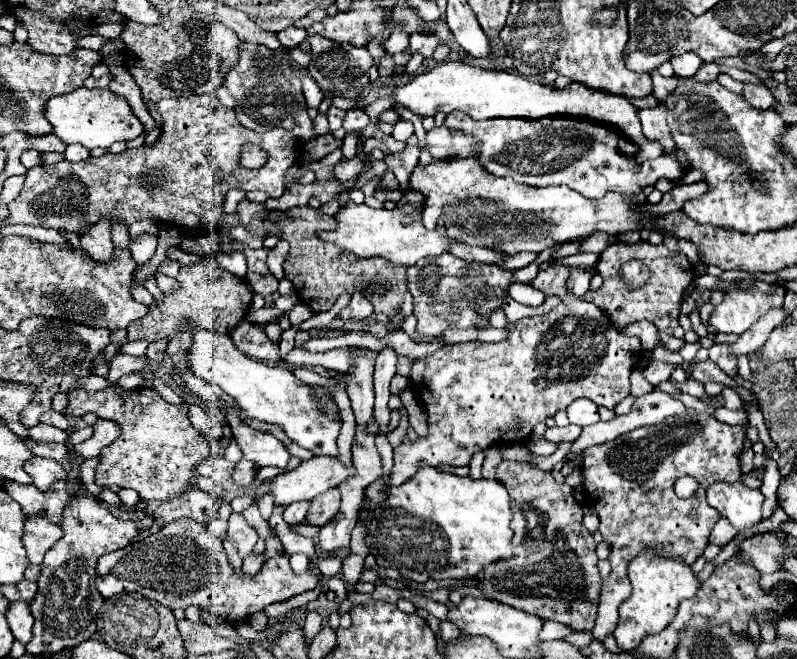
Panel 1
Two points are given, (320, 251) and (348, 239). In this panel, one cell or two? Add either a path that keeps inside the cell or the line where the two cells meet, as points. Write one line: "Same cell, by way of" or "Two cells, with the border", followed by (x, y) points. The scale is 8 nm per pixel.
Two cells, with the border (336, 224), (334, 230), (318, 232), (318, 238), (324, 242), (335, 244), (346, 250), (346, 252), (359, 256)

